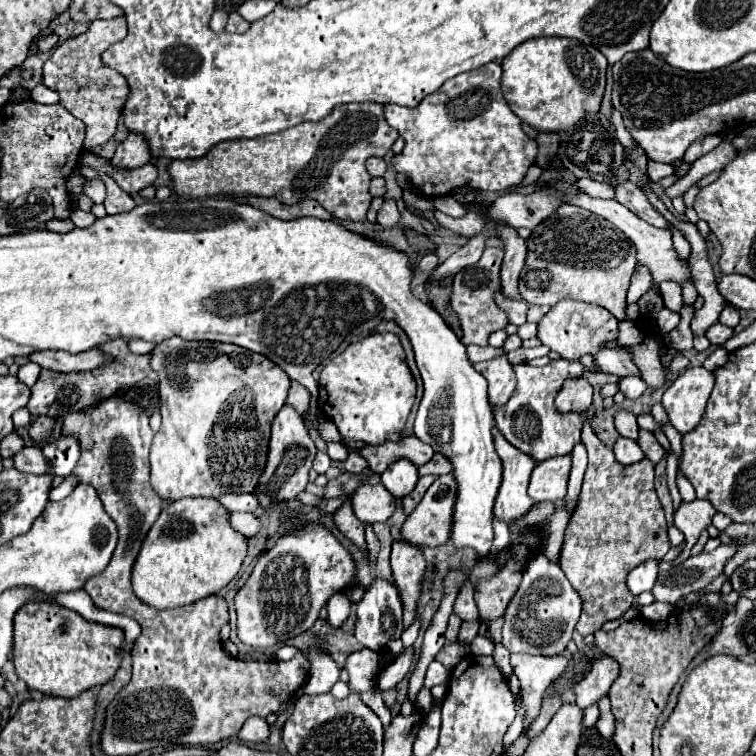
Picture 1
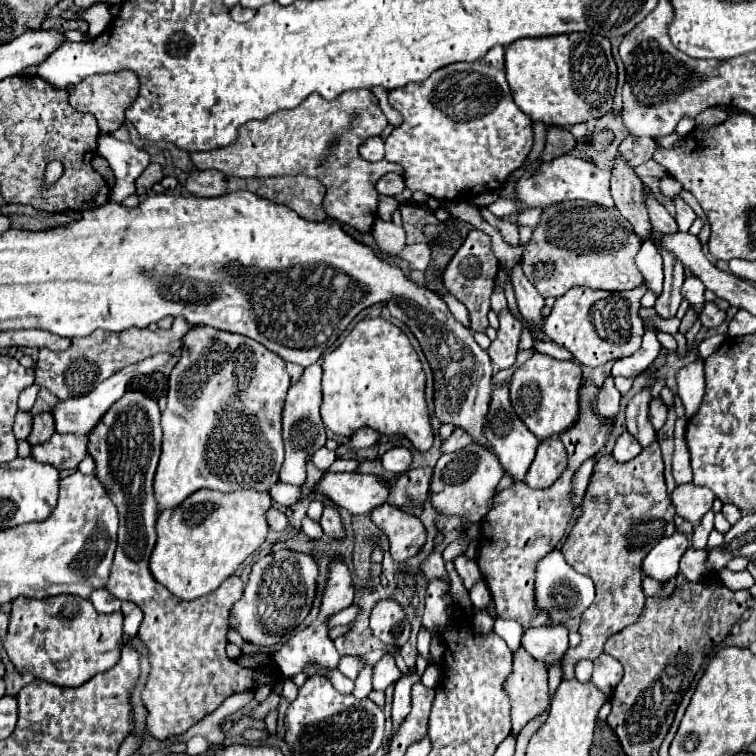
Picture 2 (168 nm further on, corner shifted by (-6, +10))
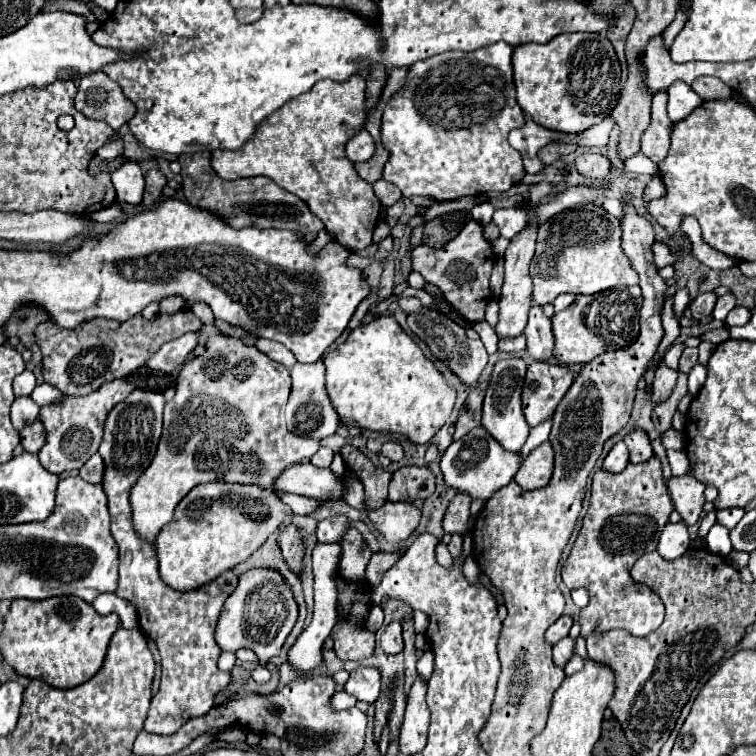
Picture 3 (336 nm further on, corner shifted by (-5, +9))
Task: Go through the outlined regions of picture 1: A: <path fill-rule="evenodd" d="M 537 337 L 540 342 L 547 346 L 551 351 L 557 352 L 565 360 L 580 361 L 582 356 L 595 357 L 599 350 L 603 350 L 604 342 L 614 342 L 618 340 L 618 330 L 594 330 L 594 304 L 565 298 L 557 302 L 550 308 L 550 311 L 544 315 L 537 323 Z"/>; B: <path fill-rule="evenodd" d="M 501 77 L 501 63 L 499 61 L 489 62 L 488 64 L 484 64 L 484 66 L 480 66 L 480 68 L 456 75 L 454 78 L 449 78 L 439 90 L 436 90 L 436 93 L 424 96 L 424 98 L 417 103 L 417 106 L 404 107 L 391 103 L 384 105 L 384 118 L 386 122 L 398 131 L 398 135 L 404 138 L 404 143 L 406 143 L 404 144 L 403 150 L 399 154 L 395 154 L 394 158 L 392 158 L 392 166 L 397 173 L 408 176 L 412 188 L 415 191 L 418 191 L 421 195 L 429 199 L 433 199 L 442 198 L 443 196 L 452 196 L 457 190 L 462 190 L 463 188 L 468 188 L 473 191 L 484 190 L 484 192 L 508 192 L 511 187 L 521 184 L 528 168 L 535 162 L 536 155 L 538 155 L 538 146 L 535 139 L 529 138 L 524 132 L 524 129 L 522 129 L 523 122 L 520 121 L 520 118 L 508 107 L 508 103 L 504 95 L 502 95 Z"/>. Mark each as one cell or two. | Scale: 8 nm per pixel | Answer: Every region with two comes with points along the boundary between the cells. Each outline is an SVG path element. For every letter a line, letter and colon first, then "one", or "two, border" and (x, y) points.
A: one
B: one

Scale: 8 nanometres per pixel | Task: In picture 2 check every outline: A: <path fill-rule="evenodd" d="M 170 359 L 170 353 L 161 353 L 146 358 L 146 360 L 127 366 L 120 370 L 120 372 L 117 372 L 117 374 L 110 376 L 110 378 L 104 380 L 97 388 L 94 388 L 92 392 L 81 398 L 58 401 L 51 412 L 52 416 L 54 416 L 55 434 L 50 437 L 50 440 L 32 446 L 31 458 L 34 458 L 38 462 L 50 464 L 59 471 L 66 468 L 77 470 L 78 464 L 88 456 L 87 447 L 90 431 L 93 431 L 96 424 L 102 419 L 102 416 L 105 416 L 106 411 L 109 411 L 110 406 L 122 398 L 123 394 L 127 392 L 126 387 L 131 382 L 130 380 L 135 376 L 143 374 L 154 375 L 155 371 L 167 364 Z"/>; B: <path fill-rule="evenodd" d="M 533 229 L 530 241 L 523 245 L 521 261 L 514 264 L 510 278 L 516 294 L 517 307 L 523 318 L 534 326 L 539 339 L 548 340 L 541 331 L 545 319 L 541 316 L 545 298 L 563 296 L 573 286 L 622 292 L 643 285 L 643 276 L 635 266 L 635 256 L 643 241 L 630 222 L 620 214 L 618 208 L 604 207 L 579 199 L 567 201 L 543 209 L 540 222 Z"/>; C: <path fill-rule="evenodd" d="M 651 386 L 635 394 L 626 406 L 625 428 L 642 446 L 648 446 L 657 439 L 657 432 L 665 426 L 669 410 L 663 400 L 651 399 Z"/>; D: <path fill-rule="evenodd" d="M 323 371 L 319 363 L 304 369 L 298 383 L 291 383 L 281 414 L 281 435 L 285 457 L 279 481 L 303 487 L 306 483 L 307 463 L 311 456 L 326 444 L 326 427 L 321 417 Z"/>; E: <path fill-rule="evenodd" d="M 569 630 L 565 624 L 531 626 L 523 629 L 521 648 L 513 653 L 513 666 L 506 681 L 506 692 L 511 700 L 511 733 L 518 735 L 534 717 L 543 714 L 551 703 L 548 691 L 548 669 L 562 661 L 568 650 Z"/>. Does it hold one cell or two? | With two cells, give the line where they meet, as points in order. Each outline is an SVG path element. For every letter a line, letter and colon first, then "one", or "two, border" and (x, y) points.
A: two, border (55, 433), (77, 434), (88, 437)
B: two, border (521, 260), (525, 277), (544, 298)
C: two, border (651, 399), (648, 404), (648, 416), (650, 426), (656, 433)
D: one
E: two, border (521, 648), (534, 659), (547, 669)

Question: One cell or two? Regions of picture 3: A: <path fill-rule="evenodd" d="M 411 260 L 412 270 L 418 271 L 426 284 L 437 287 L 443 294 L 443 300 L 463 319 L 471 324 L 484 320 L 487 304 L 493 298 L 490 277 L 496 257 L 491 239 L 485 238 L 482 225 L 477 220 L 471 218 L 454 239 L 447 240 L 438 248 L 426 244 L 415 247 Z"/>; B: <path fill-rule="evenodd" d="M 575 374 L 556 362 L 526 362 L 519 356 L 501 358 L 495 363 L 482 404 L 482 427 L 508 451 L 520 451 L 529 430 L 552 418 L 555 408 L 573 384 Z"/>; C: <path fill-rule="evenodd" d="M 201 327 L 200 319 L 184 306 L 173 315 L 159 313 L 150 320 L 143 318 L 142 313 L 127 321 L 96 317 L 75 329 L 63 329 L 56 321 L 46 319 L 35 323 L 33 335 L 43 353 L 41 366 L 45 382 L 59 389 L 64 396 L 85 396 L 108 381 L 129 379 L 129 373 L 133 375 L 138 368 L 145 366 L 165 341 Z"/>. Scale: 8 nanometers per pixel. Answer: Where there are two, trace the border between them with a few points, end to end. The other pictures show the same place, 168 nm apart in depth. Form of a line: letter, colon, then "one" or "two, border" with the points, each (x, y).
A: one
B: two, border (528, 362), (521, 390), (521, 407), (523, 416), (530, 427)
C: one

